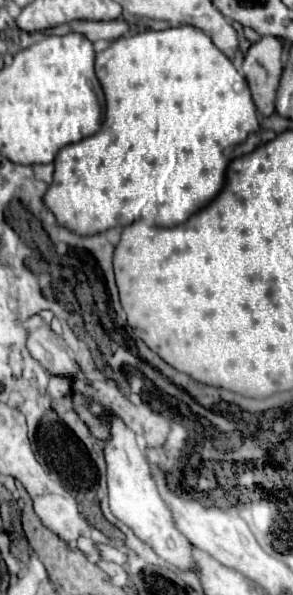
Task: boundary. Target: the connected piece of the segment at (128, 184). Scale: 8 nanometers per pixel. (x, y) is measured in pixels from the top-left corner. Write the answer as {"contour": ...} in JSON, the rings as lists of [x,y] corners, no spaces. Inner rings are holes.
{"contour":[[[172,27],[161,31],[139,28],[139,31],[133,31],[132,37],[120,37],[116,41],[112,41],[106,51],[96,55],[96,77],[100,79],[104,95],[106,95],[106,119],[102,123],[102,129],[98,133],[94,133],[92,137],[86,137],[78,143],[66,145],[56,155],[56,159],[54,159],[54,165],[56,165],[54,181],[48,187],[48,193],[44,195],[44,203],[56,215],[58,223],[66,229],[72,229],[78,235],[102,233],[102,231],[118,227],[118,225],[124,227],[124,225],[130,225],[136,219],[142,219],[148,225],[158,225],[158,227],[174,227],[174,225],[184,223],[188,217],[202,211],[224,187],[226,167],[234,157],[232,149],[245,141],[241,145],[243,145],[243,148],[247,148],[248,154],[261,143],[258,133],[254,133],[260,127],[258,127],[256,105],[254,105],[251,93],[248,91],[246,79],[236,71],[232,61],[212,43],[212,39],[206,33],[202,33],[194,27]]]}

